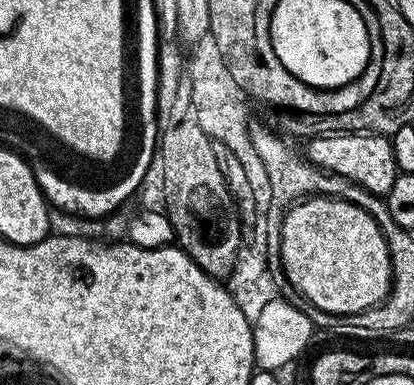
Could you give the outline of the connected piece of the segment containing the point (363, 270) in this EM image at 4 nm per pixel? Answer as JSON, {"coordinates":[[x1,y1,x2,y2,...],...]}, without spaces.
{"coordinates":[[318,194,301,200,297,204,293,204,285,213,284,221,281,224,279,253,279,262,283,264,283,272,290,286,301,292,302,296,308,301,308,305,321,309,325,313,331,313,339,318,344,318,348,315,357,315,369,308,373,308,389,295,389,288,392,284,392,272,390,270,390,252,387,250,386,239,383,238,382,231,379,230,379,226,375,220,362,207,355,206,349,202,335,199,333,196]]}

